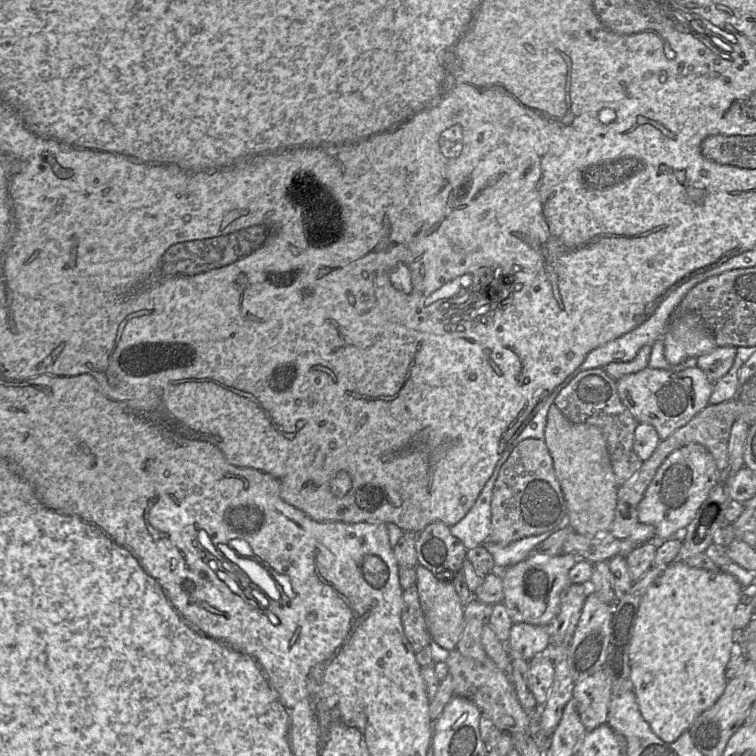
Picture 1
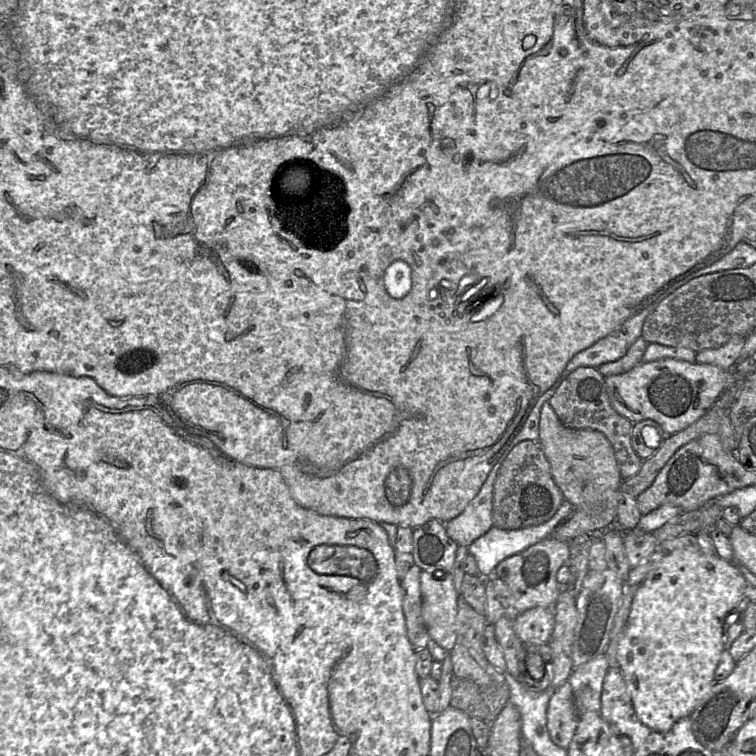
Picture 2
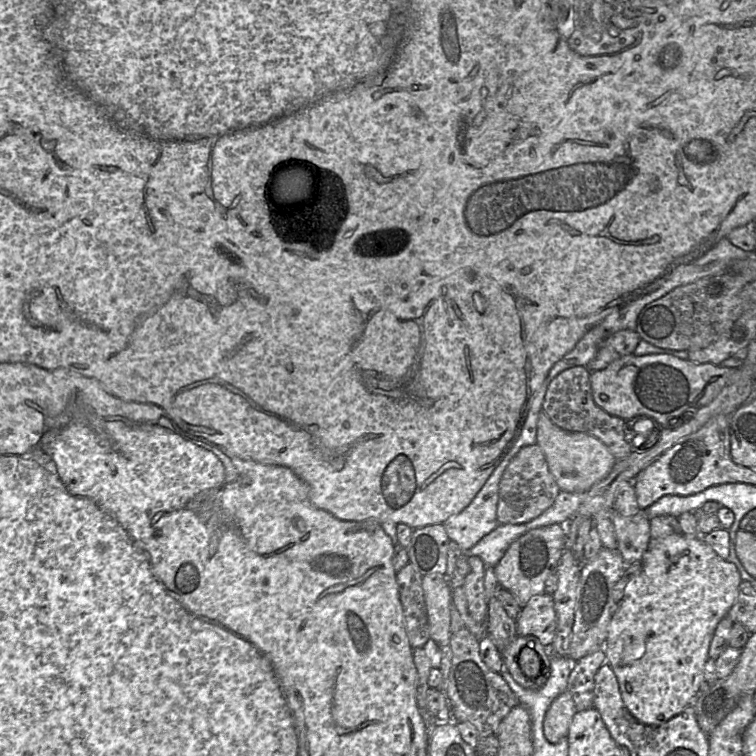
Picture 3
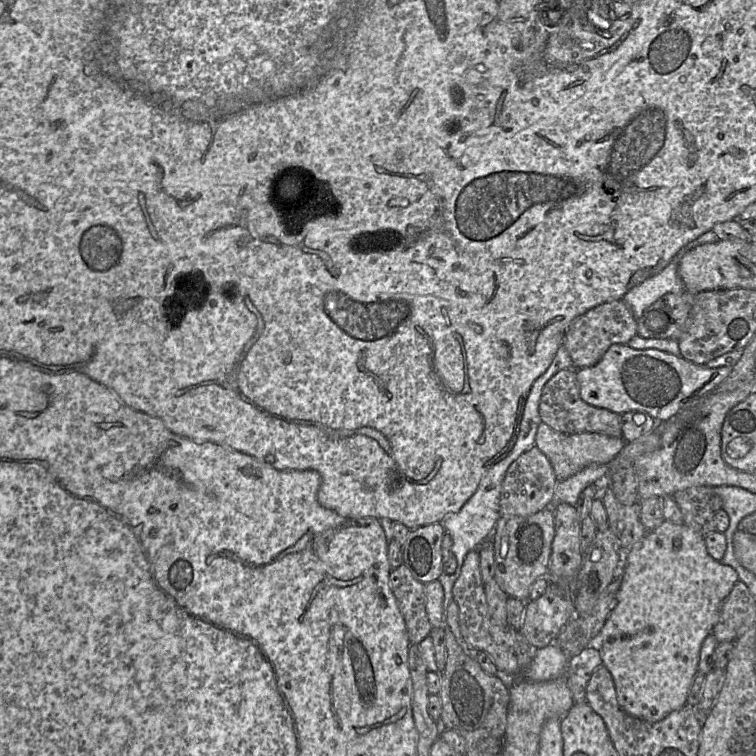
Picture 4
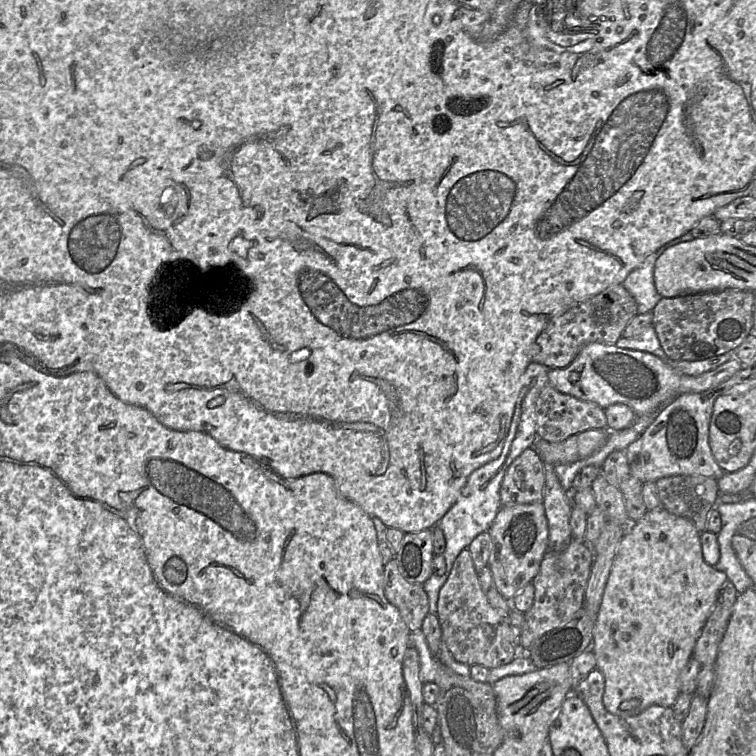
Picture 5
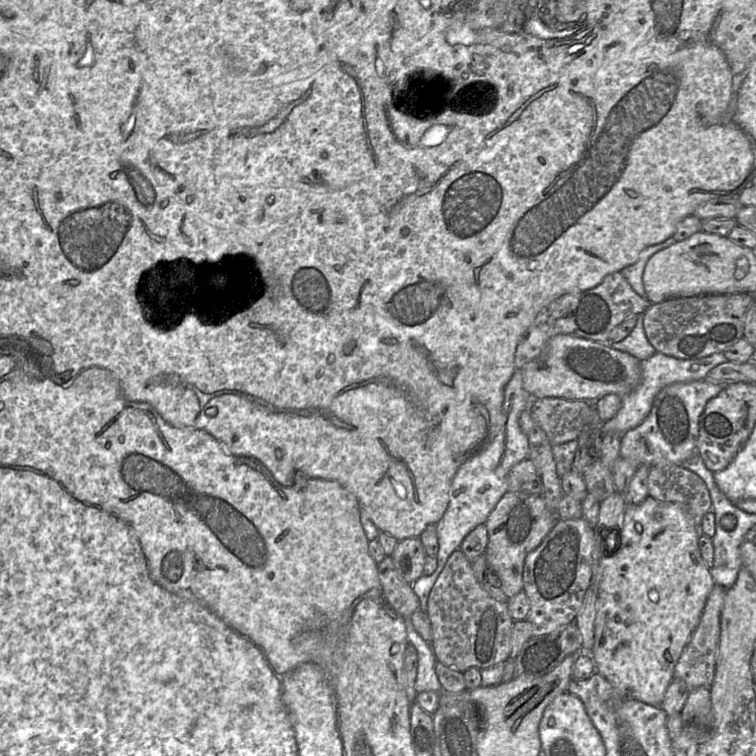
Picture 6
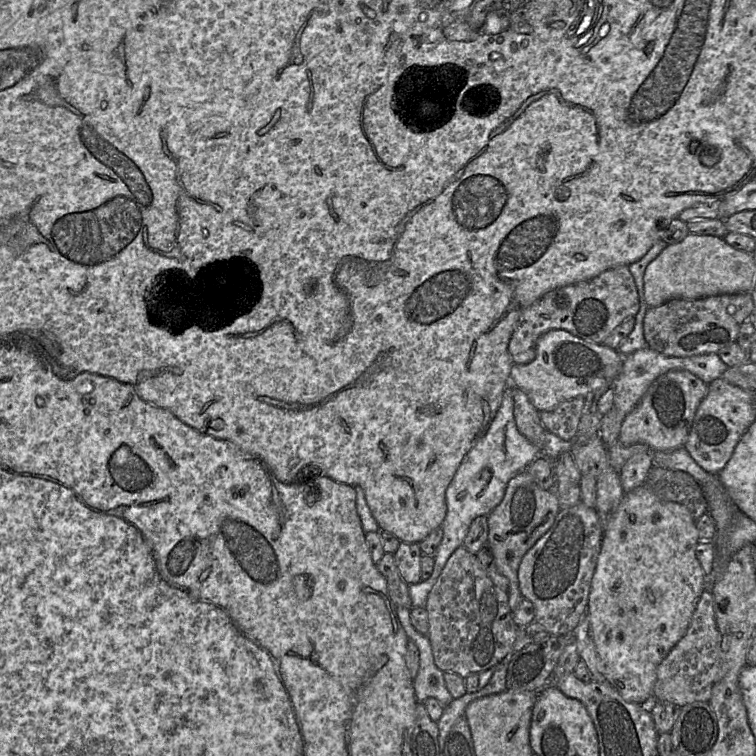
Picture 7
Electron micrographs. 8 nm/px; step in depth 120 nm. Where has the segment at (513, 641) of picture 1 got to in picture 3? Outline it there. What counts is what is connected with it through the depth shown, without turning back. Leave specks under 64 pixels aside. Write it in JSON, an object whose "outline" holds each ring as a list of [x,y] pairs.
{"outline":[[[543,593],[532,597],[523,607],[516,623],[518,635],[534,636],[544,646],[550,647],[557,630],[553,596]]]}

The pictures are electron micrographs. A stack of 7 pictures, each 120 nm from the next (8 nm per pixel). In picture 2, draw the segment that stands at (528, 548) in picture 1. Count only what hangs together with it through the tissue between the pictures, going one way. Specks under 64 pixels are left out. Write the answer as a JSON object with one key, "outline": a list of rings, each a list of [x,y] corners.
{"outline":[[[564,498],[554,516],[543,524],[514,530],[492,526],[468,547],[468,552],[476,559],[479,576],[493,577],[501,561],[549,537],[560,521],[574,509],[574,505]]]}

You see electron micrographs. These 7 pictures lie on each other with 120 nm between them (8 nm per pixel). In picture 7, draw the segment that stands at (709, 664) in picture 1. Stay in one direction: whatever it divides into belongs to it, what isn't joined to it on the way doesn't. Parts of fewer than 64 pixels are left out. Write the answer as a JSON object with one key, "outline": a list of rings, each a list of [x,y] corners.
{"outline":[[[646,484],[625,493],[617,511],[604,531],[601,549],[593,574],[588,598],[587,618],[590,624],[592,638],[598,654],[598,668],[606,680],[620,693],[621,697],[631,703],[650,705],[653,700],[653,689],[657,678],[657,668],[672,648],[685,635],[691,622],[696,604],[707,587],[707,575],[696,556],[696,547],[700,541],[696,520],[689,510],[675,502],[660,499]]]}

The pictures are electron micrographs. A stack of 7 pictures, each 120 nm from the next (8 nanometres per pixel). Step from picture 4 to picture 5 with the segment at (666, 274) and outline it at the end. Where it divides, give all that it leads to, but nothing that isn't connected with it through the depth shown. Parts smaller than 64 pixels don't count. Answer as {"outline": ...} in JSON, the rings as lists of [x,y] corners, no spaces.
{"outline":[[[690,232],[666,243],[654,253],[649,255],[643,264],[632,270],[624,282],[625,289],[632,295],[637,303],[637,314],[644,314],[654,309],[661,300],[661,295],[657,292],[653,273],[657,258],[669,247],[693,240],[694,237]]]}

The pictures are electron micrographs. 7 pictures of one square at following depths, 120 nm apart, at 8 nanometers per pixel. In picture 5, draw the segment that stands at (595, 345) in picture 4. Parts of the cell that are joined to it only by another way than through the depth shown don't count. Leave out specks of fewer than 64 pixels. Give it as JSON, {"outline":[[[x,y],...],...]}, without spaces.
{"outline":[[[623,284],[608,287],[553,318],[537,337],[532,351],[532,361],[548,368],[565,368],[588,344],[614,345],[622,337],[628,323],[637,315],[637,308],[635,299]]]}

